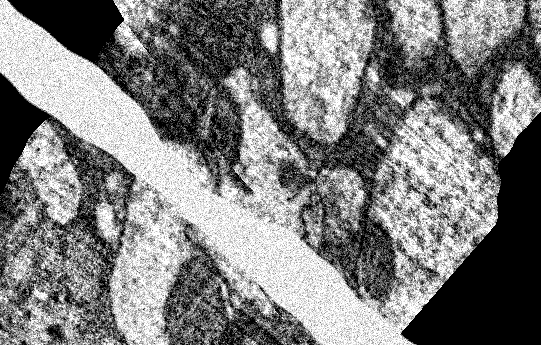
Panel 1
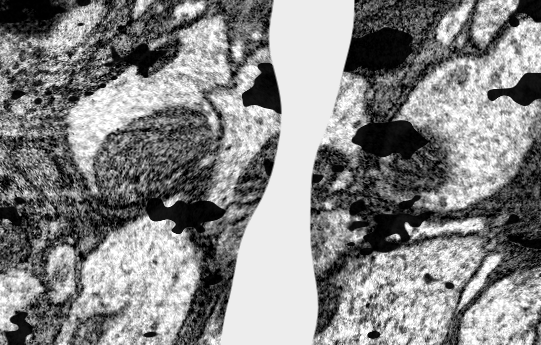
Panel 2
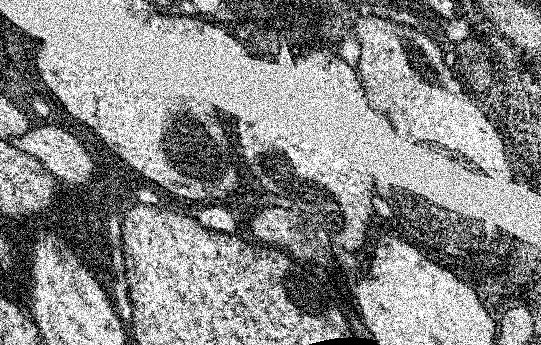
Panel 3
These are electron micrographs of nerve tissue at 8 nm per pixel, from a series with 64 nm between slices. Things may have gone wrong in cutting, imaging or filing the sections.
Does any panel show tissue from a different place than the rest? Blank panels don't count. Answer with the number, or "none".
none

